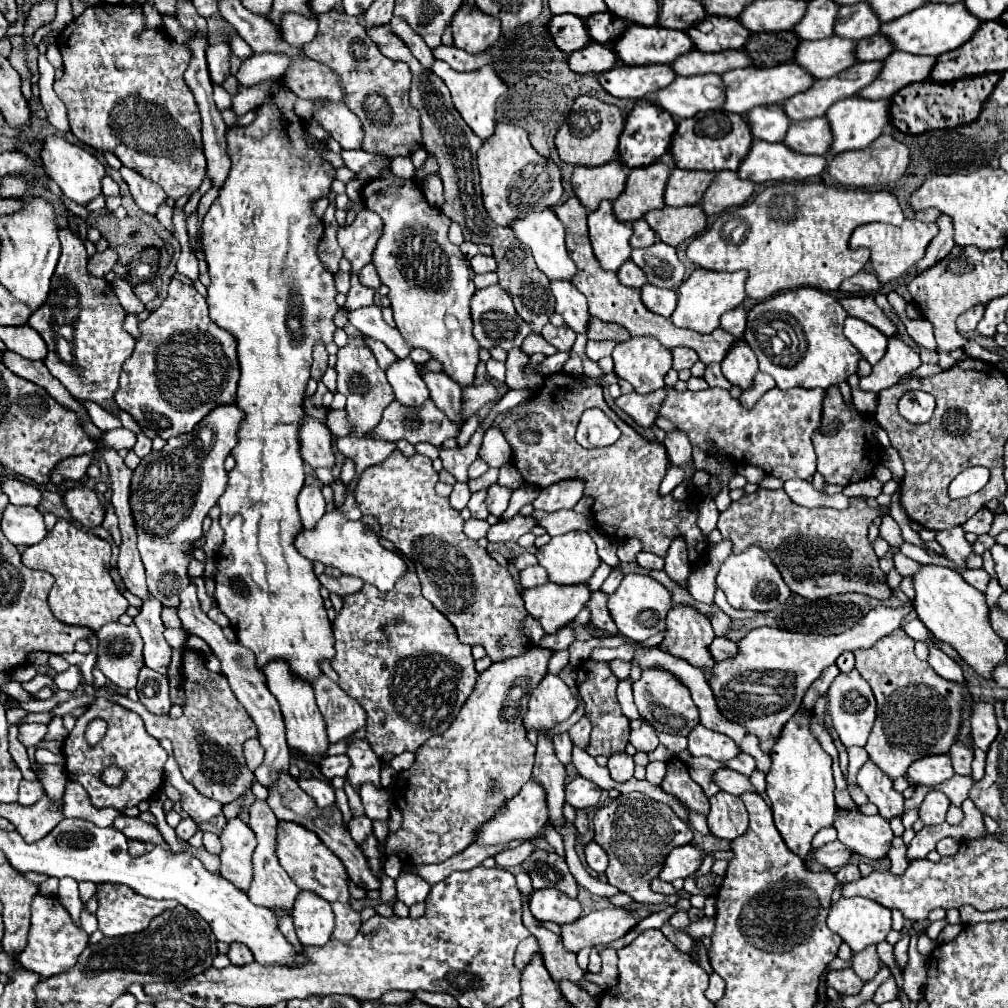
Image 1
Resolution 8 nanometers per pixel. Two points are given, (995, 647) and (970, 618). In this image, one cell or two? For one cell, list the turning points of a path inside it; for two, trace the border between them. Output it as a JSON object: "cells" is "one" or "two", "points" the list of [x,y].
{"cells":"one","points":[[977,636]]}

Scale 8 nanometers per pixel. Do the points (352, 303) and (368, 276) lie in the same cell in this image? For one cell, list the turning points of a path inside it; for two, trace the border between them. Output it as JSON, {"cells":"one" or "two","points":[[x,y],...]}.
{"cells":"two","points":[[358,274],[359,282],[362,283],[363,286],[371,287],[371,290],[375,291]]}

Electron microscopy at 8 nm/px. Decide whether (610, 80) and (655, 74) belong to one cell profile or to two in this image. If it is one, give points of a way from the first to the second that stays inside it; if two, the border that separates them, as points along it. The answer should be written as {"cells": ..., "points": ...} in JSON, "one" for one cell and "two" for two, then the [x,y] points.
{"cells":"one","points":[[632,77]]}

